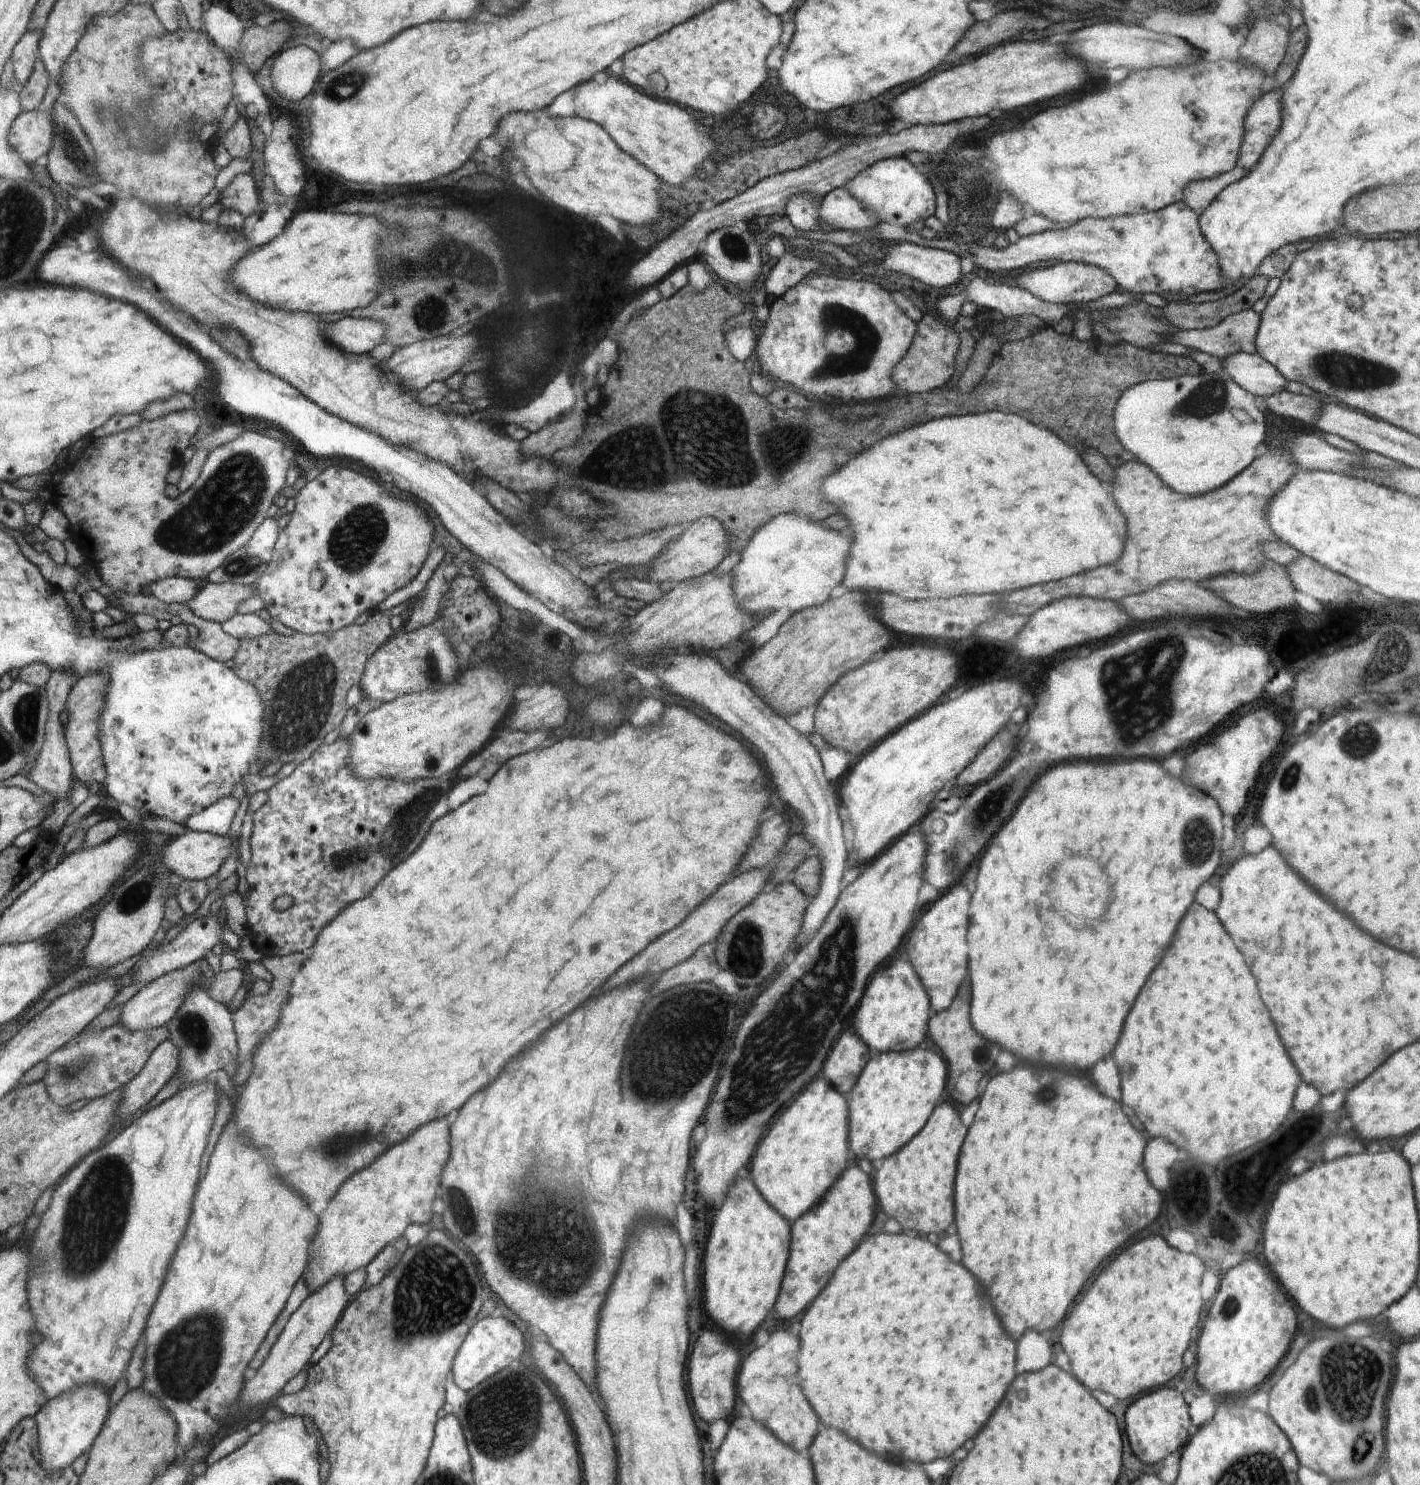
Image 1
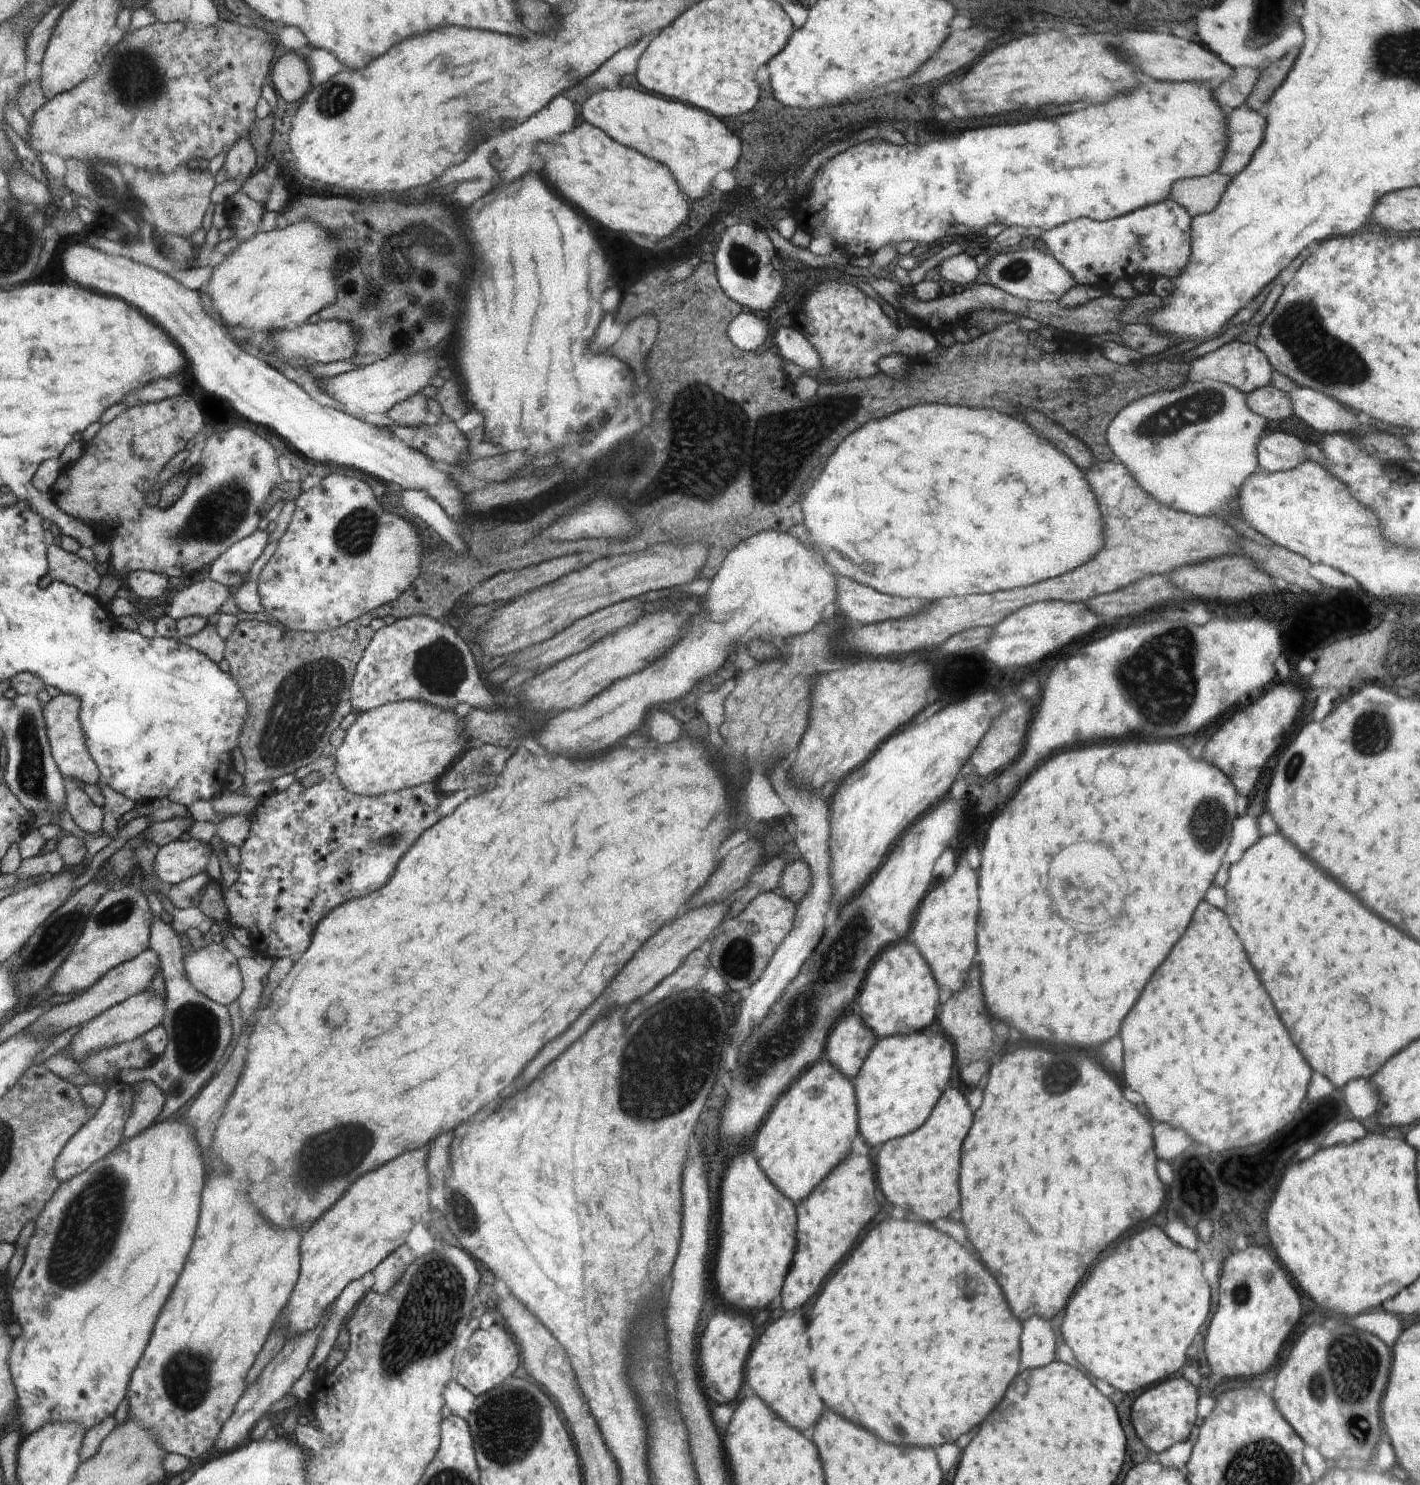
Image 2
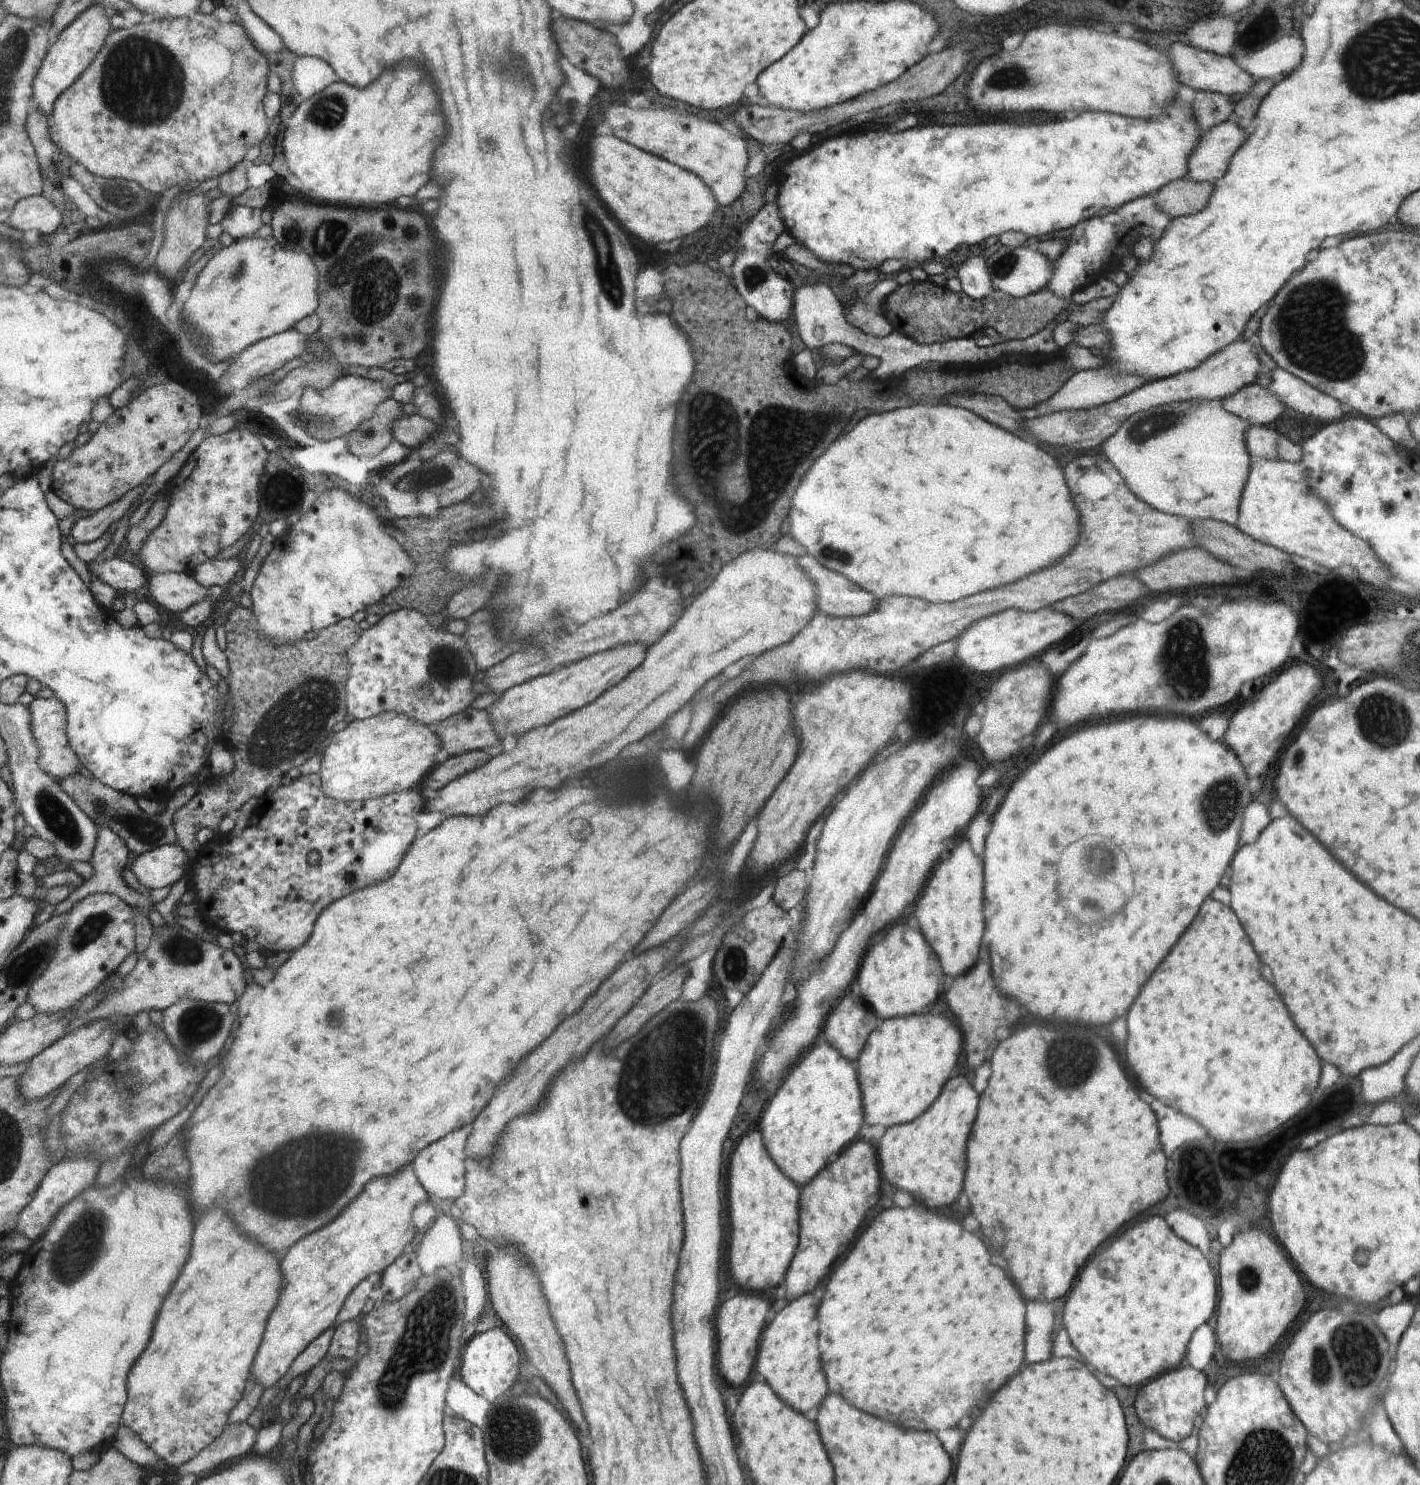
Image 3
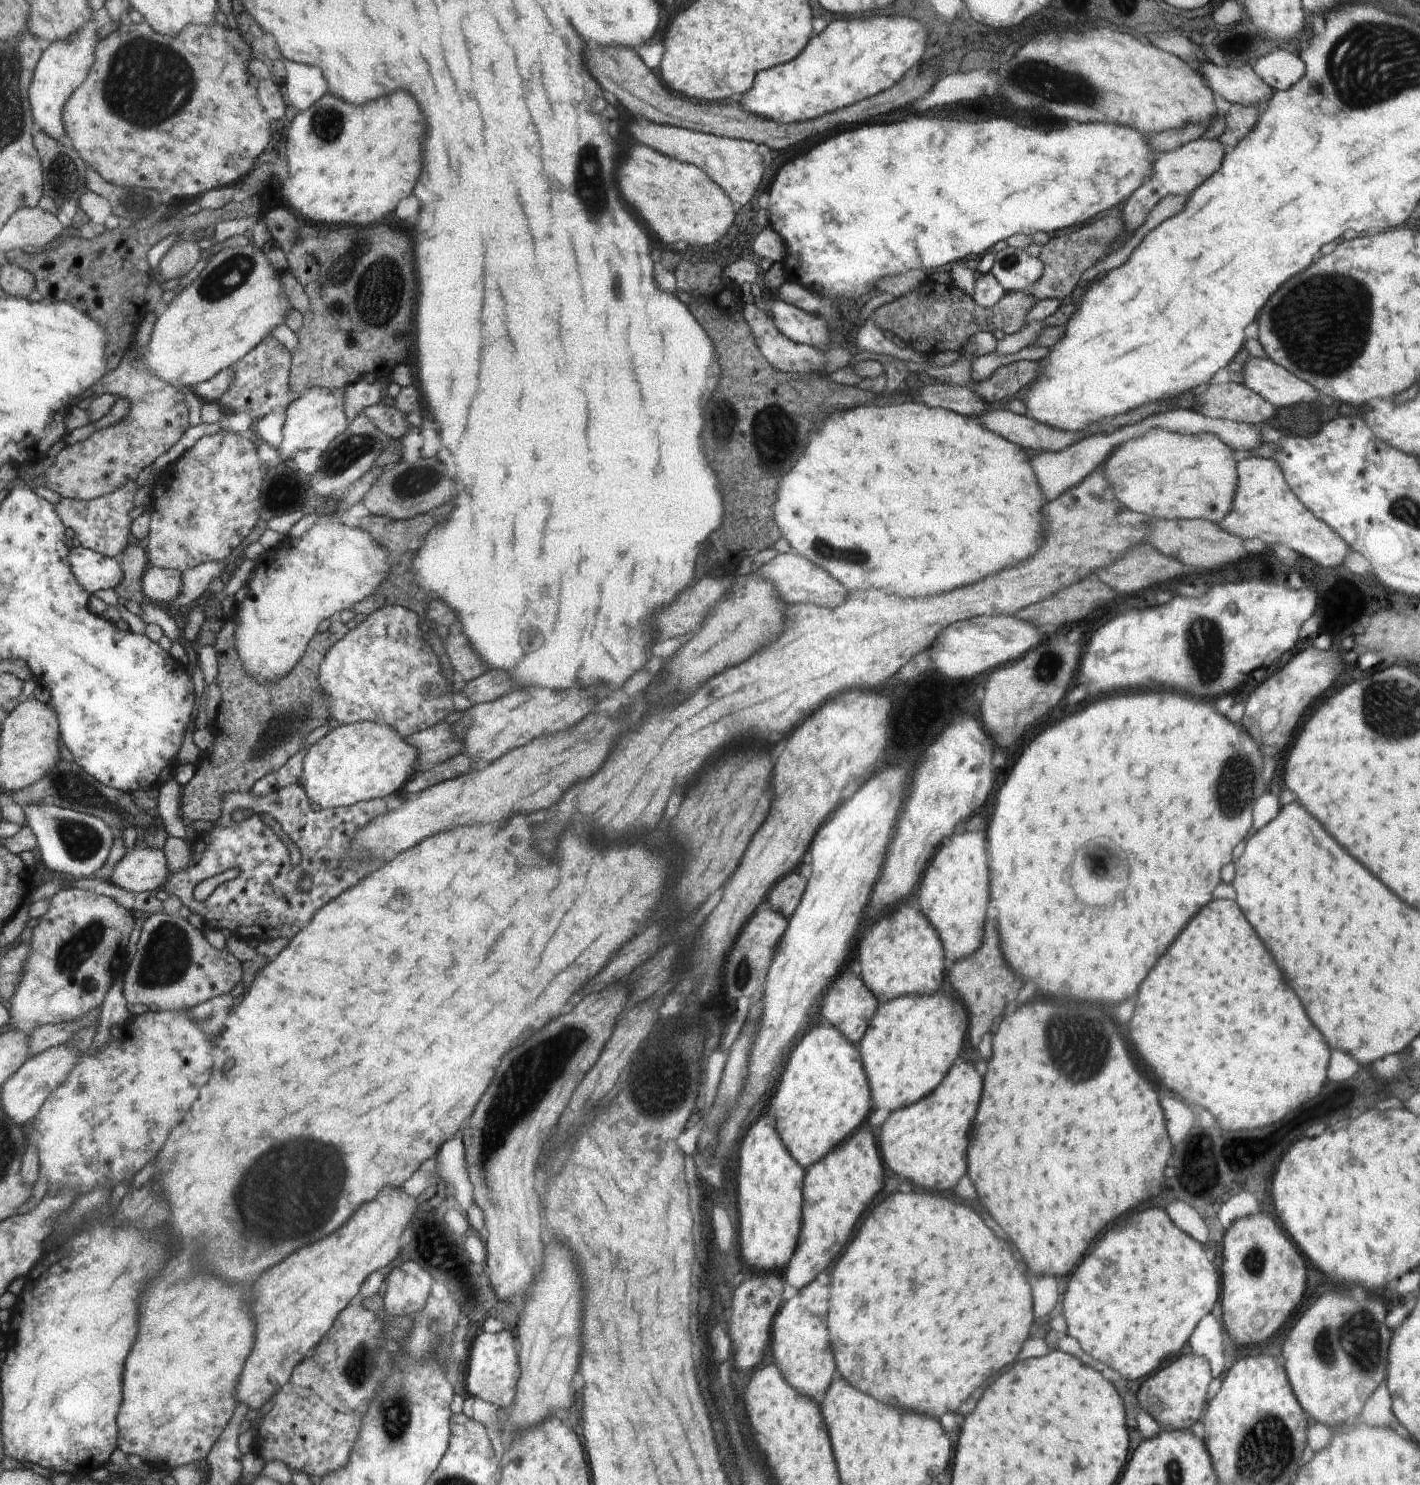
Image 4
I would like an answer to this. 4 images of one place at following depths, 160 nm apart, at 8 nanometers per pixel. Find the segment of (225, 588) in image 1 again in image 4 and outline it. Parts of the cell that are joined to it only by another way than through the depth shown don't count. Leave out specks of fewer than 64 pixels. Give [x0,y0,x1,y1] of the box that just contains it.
[142,567,182,604]

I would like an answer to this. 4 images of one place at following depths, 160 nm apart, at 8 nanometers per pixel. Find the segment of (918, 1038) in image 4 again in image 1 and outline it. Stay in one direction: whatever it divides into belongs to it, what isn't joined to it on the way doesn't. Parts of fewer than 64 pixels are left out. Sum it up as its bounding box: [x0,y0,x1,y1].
[847,1043,947,1167]

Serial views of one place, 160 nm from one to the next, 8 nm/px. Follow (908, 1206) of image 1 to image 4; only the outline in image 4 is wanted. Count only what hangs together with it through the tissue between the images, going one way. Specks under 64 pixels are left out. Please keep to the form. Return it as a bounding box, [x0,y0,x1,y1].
[880,1063,982,1190]

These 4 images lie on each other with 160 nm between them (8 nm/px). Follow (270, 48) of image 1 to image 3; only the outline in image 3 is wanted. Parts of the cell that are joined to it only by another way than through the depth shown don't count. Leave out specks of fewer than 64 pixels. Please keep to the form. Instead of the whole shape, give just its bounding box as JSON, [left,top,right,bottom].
[48,12,271,196]

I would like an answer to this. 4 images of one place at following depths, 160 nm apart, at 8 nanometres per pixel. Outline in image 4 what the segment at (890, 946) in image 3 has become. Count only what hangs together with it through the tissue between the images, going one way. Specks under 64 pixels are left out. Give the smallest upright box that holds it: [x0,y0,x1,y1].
[858,904,945,1004]

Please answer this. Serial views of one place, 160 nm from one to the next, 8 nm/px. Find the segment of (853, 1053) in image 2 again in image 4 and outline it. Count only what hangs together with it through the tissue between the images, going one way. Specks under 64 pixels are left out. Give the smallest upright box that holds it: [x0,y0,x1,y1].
[820,969,880,1045]

